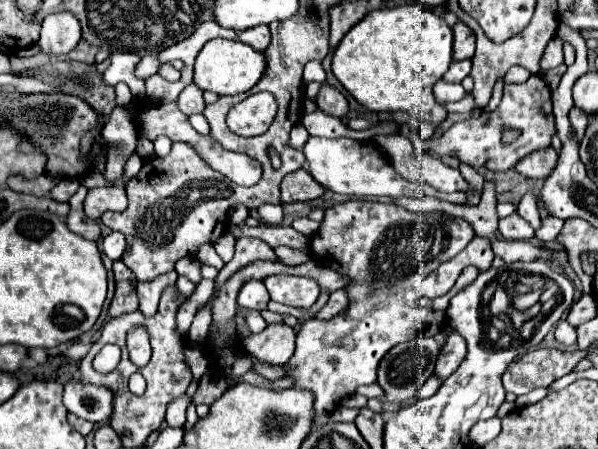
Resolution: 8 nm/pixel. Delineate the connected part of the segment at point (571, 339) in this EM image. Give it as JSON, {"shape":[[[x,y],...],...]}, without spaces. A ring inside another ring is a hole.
{"shape":[[[559,321],[555,329],[555,339],[565,347],[575,346],[577,343],[576,328],[571,327],[567,321]]]}

